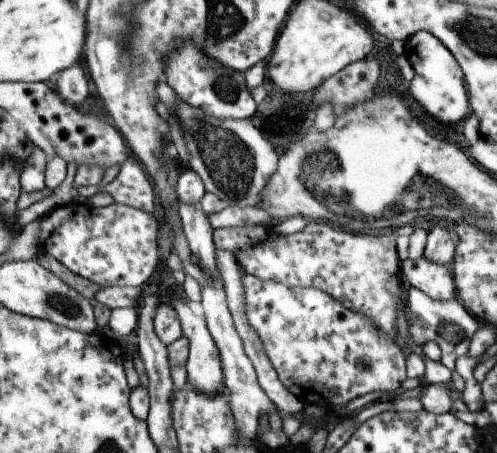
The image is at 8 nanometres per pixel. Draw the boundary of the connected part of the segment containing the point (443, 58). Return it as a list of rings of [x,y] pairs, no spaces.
[[[421,31],[408,38],[404,47],[403,54],[415,71],[414,79],[409,85],[409,92],[429,116],[437,118],[441,124],[451,126],[474,114],[467,90],[465,71],[455,55],[439,38],[429,31]]]

